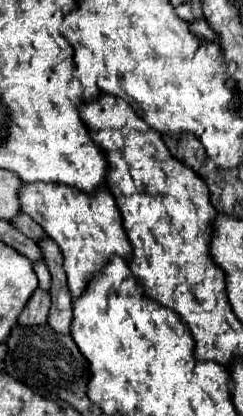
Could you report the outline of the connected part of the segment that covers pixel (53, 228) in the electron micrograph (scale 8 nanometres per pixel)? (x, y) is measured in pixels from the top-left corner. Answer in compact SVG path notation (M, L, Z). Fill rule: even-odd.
M23 182L17 194L21 198L21 210L29 214L45 230L45 234L57 242L63 254L63 266L73 298L79 298L83 294L93 272L99 272L111 256L131 256L131 246L121 224L121 214L109 190L97 188L93 194L85 194L65 184Z

